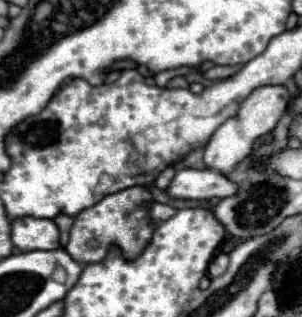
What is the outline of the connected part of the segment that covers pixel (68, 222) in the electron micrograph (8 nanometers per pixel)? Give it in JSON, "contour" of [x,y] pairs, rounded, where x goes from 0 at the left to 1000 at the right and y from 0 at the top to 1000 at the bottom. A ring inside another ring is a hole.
{"contour":[[[195,678],[195,685],[182,685],[182,703],[189,703],[195,722],[202,722],[202,779],[215,779],[222,760],[228,760],[228,722],[235,722],[235,710],[242,710],[242,685],[228,685],[228,678]]]}

